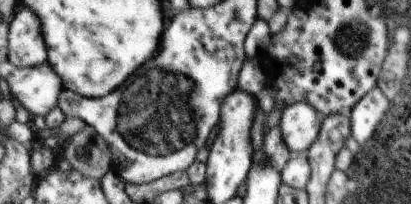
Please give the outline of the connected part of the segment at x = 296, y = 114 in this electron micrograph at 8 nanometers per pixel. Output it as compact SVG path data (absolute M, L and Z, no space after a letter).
M300 102L283 109L279 130L292 154L305 154L320 137L321 115L313 106Z

